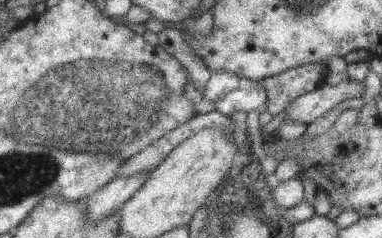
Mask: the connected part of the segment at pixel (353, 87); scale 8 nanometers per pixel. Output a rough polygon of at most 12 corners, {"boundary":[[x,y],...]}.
{"boundary":[[322,84],[293,100],[285,121],[310,124],[347,99],[364,84]]}

